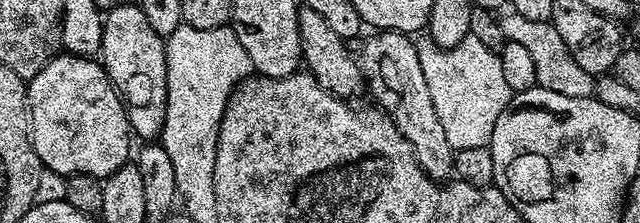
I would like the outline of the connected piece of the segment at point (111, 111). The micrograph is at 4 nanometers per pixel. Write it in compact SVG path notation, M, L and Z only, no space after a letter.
M69 53L55 54L26 83L26 104L30 106L30 139L43 168L61 175L91 175L97 179L107 179L116 169L120 169L131 158L130 139L132 132L114 82L108 77L105 67L97 58Z

